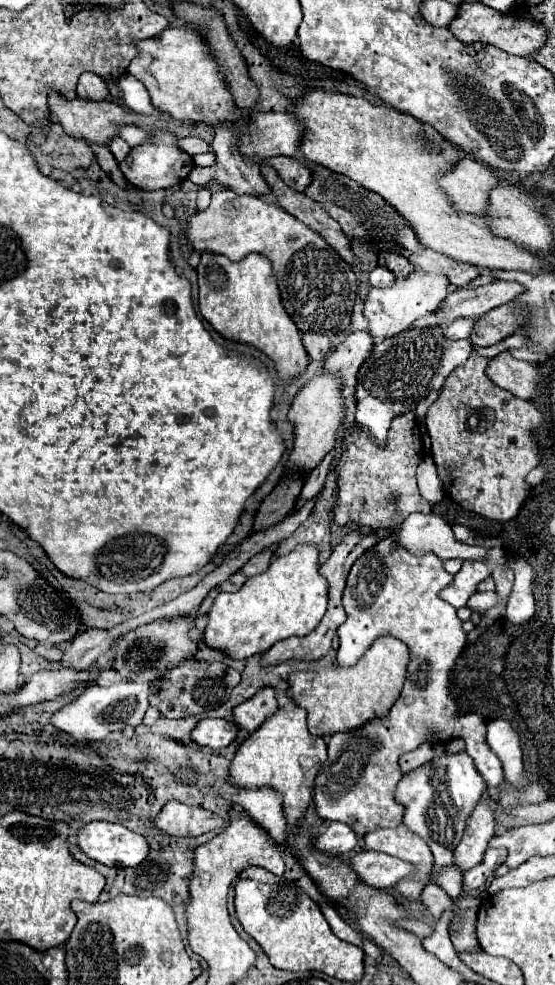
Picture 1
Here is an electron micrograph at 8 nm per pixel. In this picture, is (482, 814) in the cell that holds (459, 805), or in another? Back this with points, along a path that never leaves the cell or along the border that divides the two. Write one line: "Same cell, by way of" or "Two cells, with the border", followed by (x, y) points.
Two cells, with the border (454, 864), (454, 850), (462, 839), (466, 820), (469, 818), (470, 812), (475, 808), (475, 805), (483, 797), (485, 790), (488, 789)

